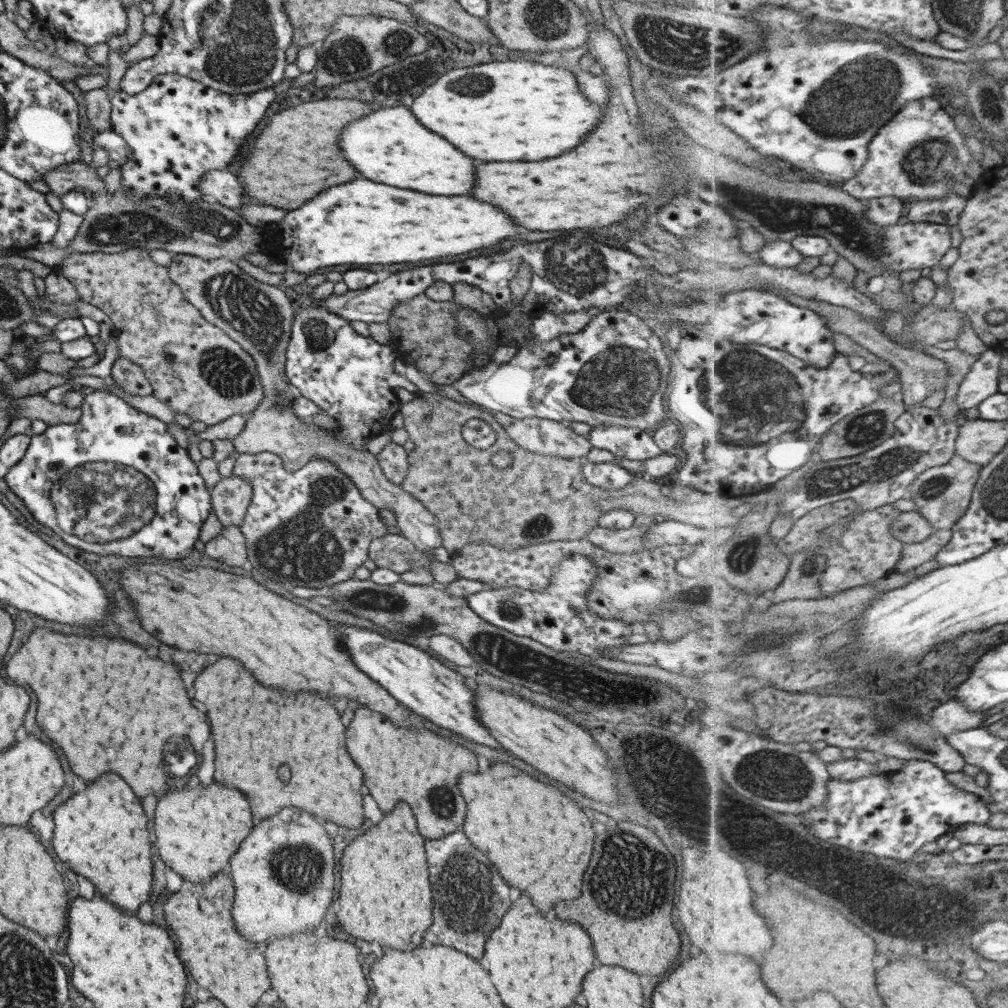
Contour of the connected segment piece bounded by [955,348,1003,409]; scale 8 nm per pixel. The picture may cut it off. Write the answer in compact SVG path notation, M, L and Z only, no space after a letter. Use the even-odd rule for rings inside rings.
M990 348L974 363L955 400L960 409L979 407L985 400L1000 393L1002 356L1002 353Z

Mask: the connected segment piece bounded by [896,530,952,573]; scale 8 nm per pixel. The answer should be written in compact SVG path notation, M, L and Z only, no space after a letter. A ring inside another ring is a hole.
M942 530L922 543L905 545L905 556L902 557L901 564L898 565L896 571L900 573L908 572L934 560L946 546L950 545L951 540L952 532Z

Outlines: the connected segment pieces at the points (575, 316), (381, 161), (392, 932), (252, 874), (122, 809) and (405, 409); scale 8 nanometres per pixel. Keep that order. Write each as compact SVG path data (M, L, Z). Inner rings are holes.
M590 307L585 311L567 312L555 315L545 312L534 319L534 326L531 328L534 339L540 342L548 342L563 334L580 332L582 329L598 316L602 311L598 307Z
M404 106L382 108L348 128L340 136L340 148L350 164L368 180L390 184L396 188L410 188L430 192L434 196L464 196L472 190L476 160L458 152L456 146L430 132Z
M398 804L390 814L382 818L382 824L370 828L366 834L356 838L340 860L340 912L337 920L346 926L344 930L366 942L378 942L380 946L398 946L398 950L414 950L420 946L422 936L433 923L433 900L428 868L424 856L424 838L418 834L416 820L408 804Z
M284 808L254 826L228 866L236 888L232 908L235 927L246 940L256 944L266 944L278 936L292 936L296 932L312 934L332 902L336 884L332 841L328 840L324 826L300 808ZM276 874L278 882L272 882Z
M102 774L84 792L74 794L54 812L54 854L76 874L90 878L98 894L124 912L136 912L152 890L152 838L148 818L130 786L118 774Z
M421 393L412 401L401 403L399 410L404 415L404 428L416 447L409 452L409 472L400 485L420 504L423 504L438 520L442 546L449 552L460 551L464 545L486 540L504 551L516 551L524 546L546 543L554 540L582 539L594 528L599 527L600 518L614 509L625 509L634 515L650 514L662 510L667 487L660 480L646 481L637 477L624 488L606 490L590 484L583 475L583 466L578 459L558 456L542 456L518 446L504 427L485 411L463 405L439 393ZM470 418L480 418L496 431L497 441L488 449L476 449L462 437L462 426ZM501 450L510 451L512 464L505 469L494 467L490 458Z

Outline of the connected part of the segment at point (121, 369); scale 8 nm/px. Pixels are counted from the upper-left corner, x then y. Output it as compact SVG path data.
M118 357L114 361L111 378L124 391L132 395L150 396L153 394L152 385L148 382L142 367L126 357Z

